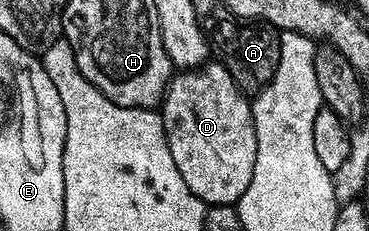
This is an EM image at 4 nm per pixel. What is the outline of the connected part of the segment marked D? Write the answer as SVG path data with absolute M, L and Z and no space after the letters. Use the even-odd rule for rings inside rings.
M208 62L198 68L179 70L171 77L167 85L167 93L163 96L161 115L165 126L165 138L169 142L169 152L173 154L173 162L177 162L177 170L181 170L181 178L185 178L185 186L197 194L204 204L238 205L241 194L249 190L249 182L255 177L257 162L257 134L255 119L251 113L251 100L244 89L229 74L224 64Z

